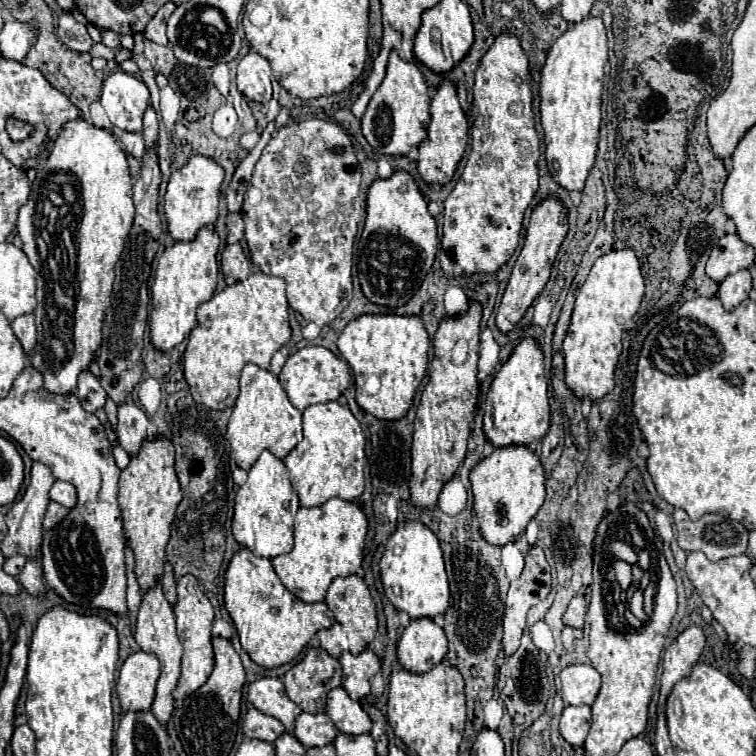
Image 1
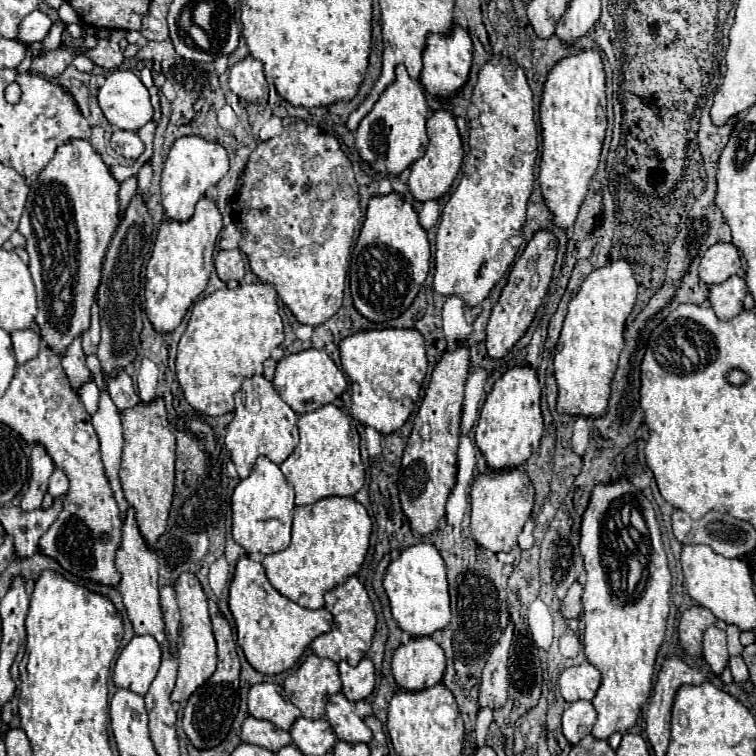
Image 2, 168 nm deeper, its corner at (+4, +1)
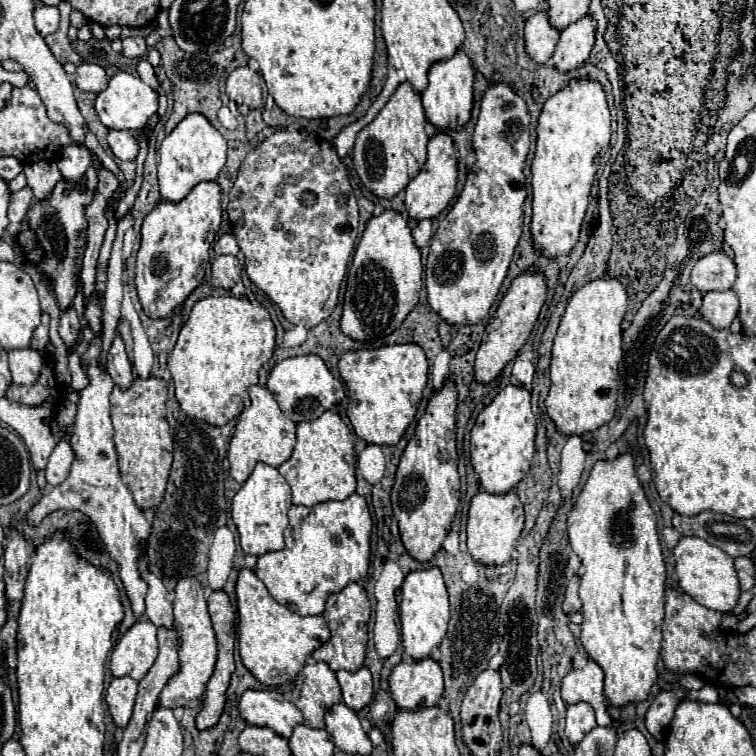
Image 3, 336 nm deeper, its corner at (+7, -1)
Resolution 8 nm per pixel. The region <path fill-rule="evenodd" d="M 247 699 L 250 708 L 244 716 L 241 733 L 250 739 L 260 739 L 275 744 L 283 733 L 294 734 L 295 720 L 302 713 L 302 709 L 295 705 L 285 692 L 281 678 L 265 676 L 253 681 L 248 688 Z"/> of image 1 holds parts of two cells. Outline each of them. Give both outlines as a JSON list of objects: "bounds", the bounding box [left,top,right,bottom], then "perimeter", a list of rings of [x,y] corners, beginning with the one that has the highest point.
[{"bounds":[247,676,302,734],"perimeter":[[[265,676],[256,679],[248,690],[247,699],[254,709],[278,719],[286,732],[294,734],[295,720],[302,709],[289,699],[281,678]]]},{"bounds":[241,705,285,744],"perimeter":[[[251,705],[244,716],[244,723],[241,727],[241,733],[246,738],[260,739],[260,741],[272,744],[275,744],[276,739],[285,732],[285,726],[278,719],[261,713]]]}]

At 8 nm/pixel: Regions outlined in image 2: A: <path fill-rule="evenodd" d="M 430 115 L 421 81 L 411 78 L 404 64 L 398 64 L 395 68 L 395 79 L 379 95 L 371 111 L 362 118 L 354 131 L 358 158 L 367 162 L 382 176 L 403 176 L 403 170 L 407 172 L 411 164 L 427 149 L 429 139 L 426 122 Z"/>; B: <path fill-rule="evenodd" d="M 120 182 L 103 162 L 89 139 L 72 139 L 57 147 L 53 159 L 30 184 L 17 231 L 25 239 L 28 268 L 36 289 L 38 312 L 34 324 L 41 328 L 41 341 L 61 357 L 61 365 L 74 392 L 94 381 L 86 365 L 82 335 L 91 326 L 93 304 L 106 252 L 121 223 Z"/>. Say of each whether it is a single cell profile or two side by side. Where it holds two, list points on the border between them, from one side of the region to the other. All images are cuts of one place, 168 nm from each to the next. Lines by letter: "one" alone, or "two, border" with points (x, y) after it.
A: one
B: two, border (81, 337), (78, 336), (65, 349), (61, 357)

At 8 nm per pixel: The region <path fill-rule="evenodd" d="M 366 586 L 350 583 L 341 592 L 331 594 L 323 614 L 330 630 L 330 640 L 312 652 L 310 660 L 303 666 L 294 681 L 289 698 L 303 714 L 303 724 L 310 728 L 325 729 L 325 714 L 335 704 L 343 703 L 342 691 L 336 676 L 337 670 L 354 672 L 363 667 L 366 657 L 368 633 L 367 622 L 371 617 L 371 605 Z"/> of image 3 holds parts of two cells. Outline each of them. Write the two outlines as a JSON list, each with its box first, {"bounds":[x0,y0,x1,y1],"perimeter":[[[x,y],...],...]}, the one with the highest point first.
[{"bounds":[310,583,372,673],"perimeter":[[[350,583],[341,592],[331,594],[328,598],[321,616],[326,619],[331,636],[326,644],[312,652],[310,657],[312,662],[326,662],[328,667],[335,673],[337,670],[354,672],[363,667],[367,650],[366,642],[368,642],[366,624],[371,617],[372,605],[365,588],[366,586],[362,583]]]},{"bounds":[289,661,343,729],"perimeter":[[[309,661],[303,666],[289,698],[302,712],[303,724],[316,729],[325,729],[326,711],[343,703],[336,673],[321,661]]]}]

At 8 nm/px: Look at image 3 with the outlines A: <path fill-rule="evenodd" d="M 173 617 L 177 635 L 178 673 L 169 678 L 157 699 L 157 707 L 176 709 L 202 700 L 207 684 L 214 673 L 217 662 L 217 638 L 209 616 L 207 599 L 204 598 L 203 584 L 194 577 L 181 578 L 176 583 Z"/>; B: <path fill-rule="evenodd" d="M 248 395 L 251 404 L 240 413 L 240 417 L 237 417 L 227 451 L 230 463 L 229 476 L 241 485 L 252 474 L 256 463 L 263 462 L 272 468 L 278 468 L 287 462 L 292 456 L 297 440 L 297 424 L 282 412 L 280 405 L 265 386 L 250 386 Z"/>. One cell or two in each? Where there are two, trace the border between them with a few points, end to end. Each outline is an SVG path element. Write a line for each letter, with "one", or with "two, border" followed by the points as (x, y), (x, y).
A: one
B: one

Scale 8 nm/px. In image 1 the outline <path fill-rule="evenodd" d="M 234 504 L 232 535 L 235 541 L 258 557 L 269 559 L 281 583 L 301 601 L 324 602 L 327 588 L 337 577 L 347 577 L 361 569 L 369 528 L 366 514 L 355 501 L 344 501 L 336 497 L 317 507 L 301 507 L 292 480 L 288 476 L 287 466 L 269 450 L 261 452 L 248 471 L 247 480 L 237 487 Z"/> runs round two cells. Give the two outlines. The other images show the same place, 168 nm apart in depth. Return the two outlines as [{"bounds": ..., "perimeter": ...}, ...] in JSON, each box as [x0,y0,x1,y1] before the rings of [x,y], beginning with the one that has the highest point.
[{"bounds":[232,450,300,560],"perimeter":[[[269,450],[262,451],[248,471],[247,480],[237,487],[234,504],[232,535],[240,546],[269,560],[293,549],[294,519],[300,504],[282,459]]]},{"bounds":[270,497,369,603],"perimeter":[[[336,497],[317,507],[299,506],[294,519],[293,549],[270,559],[288,591],[305,603],[324,602],[327,588],[337,577],[358,573],[369,528],[367,516],[361,510],[355,501]]]}]

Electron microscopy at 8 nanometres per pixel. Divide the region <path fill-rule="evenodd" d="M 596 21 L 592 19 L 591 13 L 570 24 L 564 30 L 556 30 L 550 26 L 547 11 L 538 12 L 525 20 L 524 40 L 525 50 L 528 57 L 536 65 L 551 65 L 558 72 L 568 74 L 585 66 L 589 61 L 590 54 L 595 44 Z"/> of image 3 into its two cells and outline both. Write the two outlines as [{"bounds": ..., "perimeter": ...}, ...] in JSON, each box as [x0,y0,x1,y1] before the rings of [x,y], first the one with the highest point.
[{"bounds":[525,11,560,65],"perimeter":[[[547,11],[538,12],[525,20],[525,50],[536,65],[549,63],[559,38],[560,31],[550,26]]]},{"bounds":[549,13,596,74],"perimeter":[[[591,13],[560,31],[558,45],[549,65],[562,74],[585,66],[595,44],[596,21]]]}]

